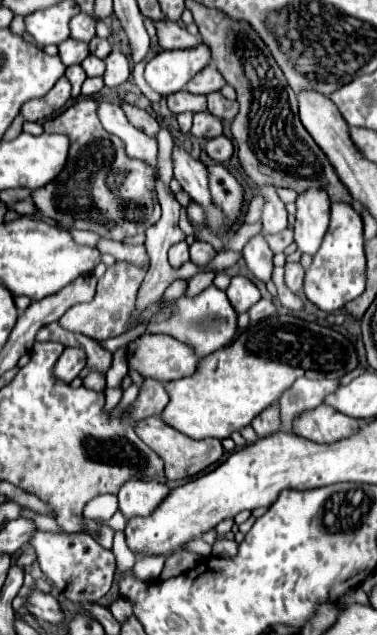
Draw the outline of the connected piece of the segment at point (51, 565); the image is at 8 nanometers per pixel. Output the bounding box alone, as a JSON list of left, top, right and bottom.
[28,531,116,601]

